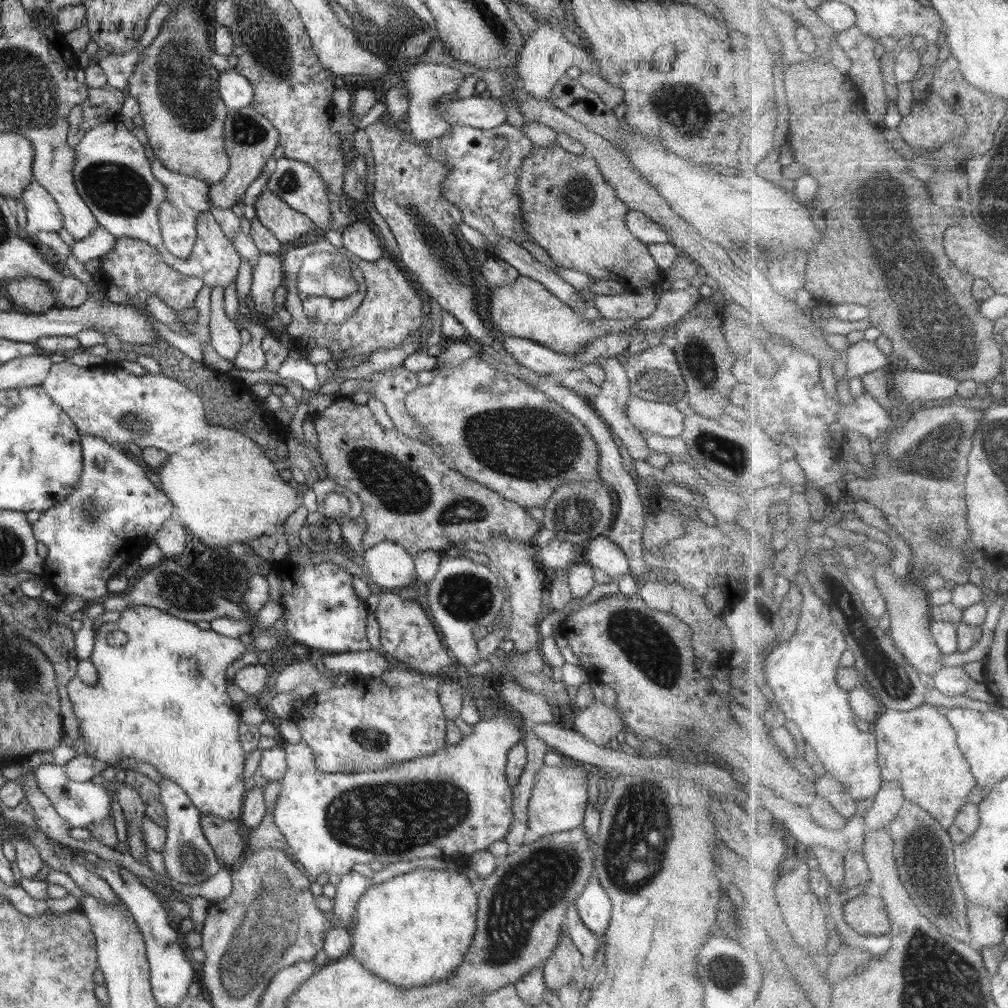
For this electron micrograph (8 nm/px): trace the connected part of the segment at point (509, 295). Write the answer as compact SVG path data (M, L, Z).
M520 275L512 284L504 284L501 288L490 292L490 318L488 323L492 331L500 337L517 336L535 340L546 348L552 348L560 354L577 354L582 352L594 338L612 332L628 331L638 322L636 318L614 320L598 318L594 323L578 315L572 308L563 304L541 282Z

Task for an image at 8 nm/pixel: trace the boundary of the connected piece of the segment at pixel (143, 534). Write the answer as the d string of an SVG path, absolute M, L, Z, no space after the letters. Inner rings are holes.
M81 435L81 449L82 472L80 482L76 484L76 489L74 489L61 504L58 504L55 508L50 508L50 511L41 513L40 518L31 526L35 540L44 543L44 545L48 547L48 557L44 559L45 572L41 575L41 577L46 580L46 584L66 596L76 594L76 596L81 596L86 602L96 602L101 601L110 595L107 589L108 580L119 575L122 564L130 564L131 560L137 559L139 553L144 548L153 543L157 531L162 527L164 522L171 519L172 511L175 510L175 507L166 497L166 494L164 494L162 490L158 490L154 483L148 479L146 476L146 468L140 466L140 462L128 451L112 446L110 443L100 439L100 437L96 437L96 435Z

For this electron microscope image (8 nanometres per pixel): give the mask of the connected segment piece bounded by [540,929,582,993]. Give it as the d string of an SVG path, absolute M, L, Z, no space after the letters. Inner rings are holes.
M565 930L560 931L560 942L554 947L550 960L546 959L540 968L547 989L558 993L558 989L568 987L576 969L582 967L582 954Z

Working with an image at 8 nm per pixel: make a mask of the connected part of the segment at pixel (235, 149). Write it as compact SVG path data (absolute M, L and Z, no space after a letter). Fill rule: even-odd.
M251 106L229 110L224 120L224 147L230 162L230 168L226 171L224 179L209 185L208 195L215 207L223 209L232 208L238 202L244 200L246 189L266 167L266 163L273 156L278 147L279 132L265 116L256 112Z

